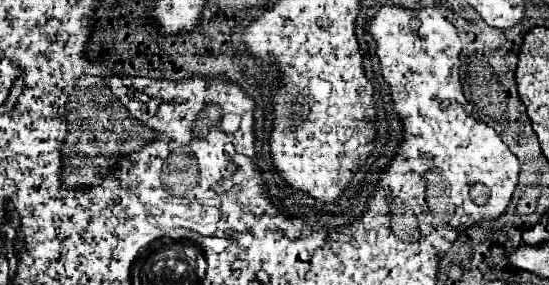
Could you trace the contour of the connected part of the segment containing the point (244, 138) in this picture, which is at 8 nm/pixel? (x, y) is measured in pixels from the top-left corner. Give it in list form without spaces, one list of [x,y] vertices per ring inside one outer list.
[[[239,129],[237,133],[233,133],[231,143],[235,147],[235,153],[241,153],[249,159],[255,157],[255,131],[253,129]]]

